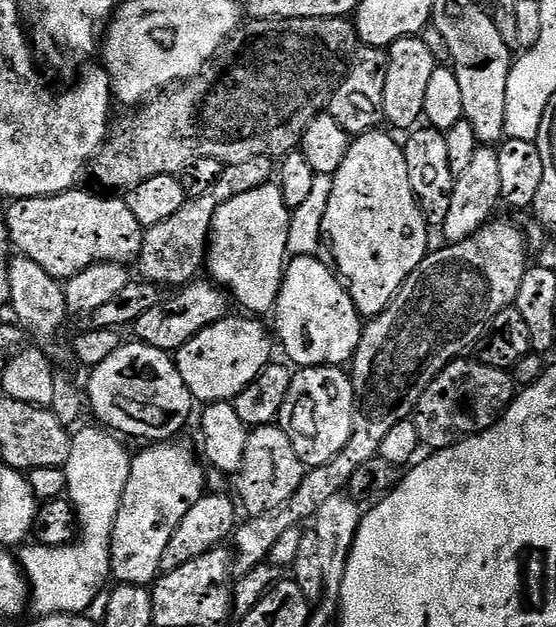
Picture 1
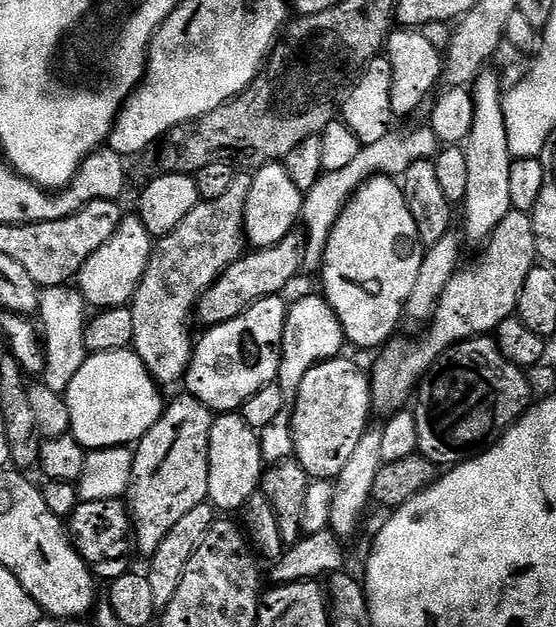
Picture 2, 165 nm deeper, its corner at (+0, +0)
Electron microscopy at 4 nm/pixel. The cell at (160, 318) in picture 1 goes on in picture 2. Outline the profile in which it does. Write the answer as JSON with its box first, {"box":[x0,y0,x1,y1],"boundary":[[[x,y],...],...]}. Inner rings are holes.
{"box":[194,230,306,329],"boundary":[[[293,230],[286,234],[276,245],[268,248],[257,248],[247,254],[238,257],[227,270],[220,275],[206,290],[206,294],[196,305],[194,313],[197,321],[204,323],[205,329],[213,328],[219,324],[230,322],[238,318],[250,306],[254,306],[262,298],[267,296],[280,296],[283,288],[295,278],[301,275],[304,266],[304,251],[306,250],[306,238],[303,231]]]}

